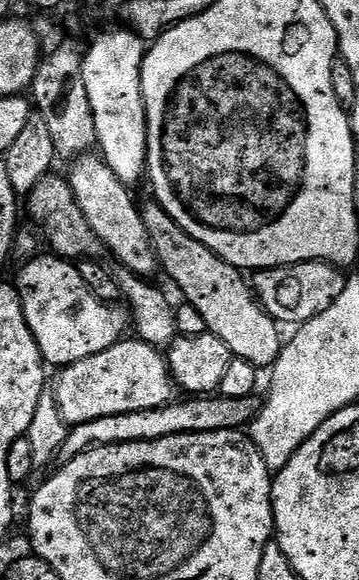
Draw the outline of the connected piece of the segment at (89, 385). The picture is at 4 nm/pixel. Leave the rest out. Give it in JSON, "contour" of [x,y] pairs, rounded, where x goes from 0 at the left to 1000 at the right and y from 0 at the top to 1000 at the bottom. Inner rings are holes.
{"contour":[[[382,584],[326,588],[301,605],[279,605],[245,619],[223,619],[223,626],[201,626],[170,638],[162,659],[145,664],[145,676],[162,709],[187,734],[223,729],[256,729],[256,722],[279,722],[290,716],[357,716],[368,709],[423,709],[435,702],[471,698],[490,684],[485,652],[462,629],[462,617],[432,597]]]}

